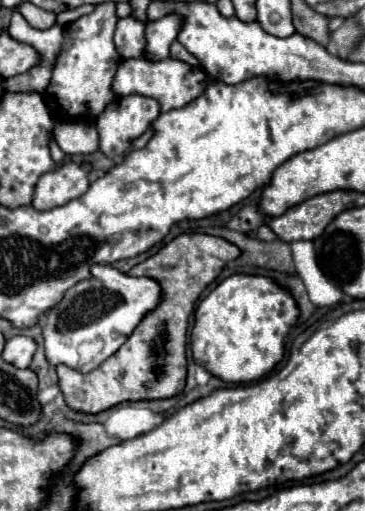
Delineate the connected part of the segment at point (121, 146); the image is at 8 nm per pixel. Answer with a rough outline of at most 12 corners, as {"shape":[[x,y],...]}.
{"shape":[[115,98],[97,116],[99,150],[125,156],[159,114],[155,98]]}

